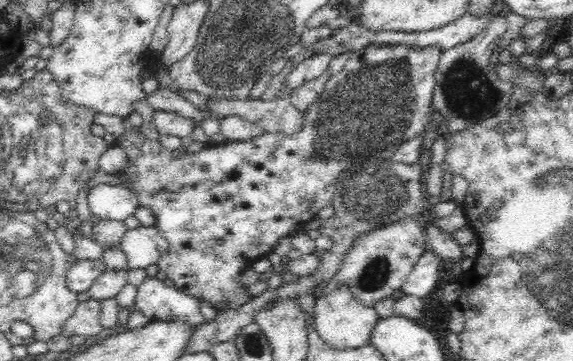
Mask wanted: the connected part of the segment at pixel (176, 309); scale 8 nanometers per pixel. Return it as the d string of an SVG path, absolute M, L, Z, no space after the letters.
M147 279L139 289L135 305L150 322L159 320L185 320L191 327L207 323L199 305L199 300L173 287L165 287L159 279Z

